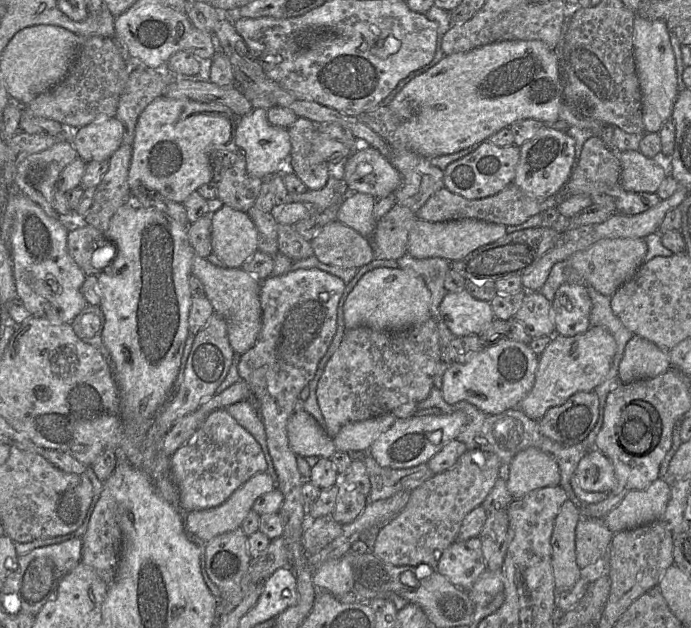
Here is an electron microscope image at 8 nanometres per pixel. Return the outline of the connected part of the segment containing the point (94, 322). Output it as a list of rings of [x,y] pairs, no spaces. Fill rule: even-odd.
[[[87,305],[71,322],[77,336],[97,348],[112,370],[112,359],[102,340],[104,323],[105,317],[100,306],[93,305]]]

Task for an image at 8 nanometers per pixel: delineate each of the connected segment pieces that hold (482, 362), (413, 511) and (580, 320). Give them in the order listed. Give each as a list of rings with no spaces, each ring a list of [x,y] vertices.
[[[508,338],[496,344],[488,345],[465,363],[450,363],[443,376],[443,398],[448,404],[466,401],[489,414],[499,414],[510,408],[519,408],[520,402],[534,385],[538,358],[539,357],[529,347],[529,344]]]
[[[480,449],[467,450],[453,467],[411,491],[406,507],[381,527],[372,553],[394,566],[426,563],[436,570],[443,552],[456,540],[464,518],[483,503],[503,474],[497,455]]]
[[[564,283],[551,302],[555,331],[563,336],[574,336],[588,330],[592,300],[587,284]]]

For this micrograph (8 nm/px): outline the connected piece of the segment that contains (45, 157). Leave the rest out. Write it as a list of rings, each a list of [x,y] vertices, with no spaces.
[[[61,141],[28,156],[18,167],[15,184],[24,196],[36,203],[47,216],[59,220],[53,207],[53,194],[63,169],[78,156],[72,141]]]

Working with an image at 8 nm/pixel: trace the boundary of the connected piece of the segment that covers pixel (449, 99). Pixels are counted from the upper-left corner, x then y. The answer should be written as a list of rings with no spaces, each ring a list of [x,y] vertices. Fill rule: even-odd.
[[[505,40],[486,44],[467,52],[454,53],[444,56],[436,65],[412,79],[392,99],[388,106],[396,116],[409,142],[409,148],[425,158],[431,159],[441,155],[453,154],[476,143],[486,141],[492,134],[502,128],[511,126],[514,122],[532,118],[550,126],[559,119],[559,109],[563,103],[560,81],[560,64],[554,53],[540,40]]]

